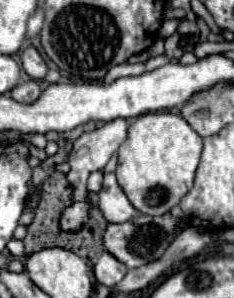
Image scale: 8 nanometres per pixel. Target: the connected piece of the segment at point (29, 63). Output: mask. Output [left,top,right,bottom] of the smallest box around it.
[22,47,46,79]

